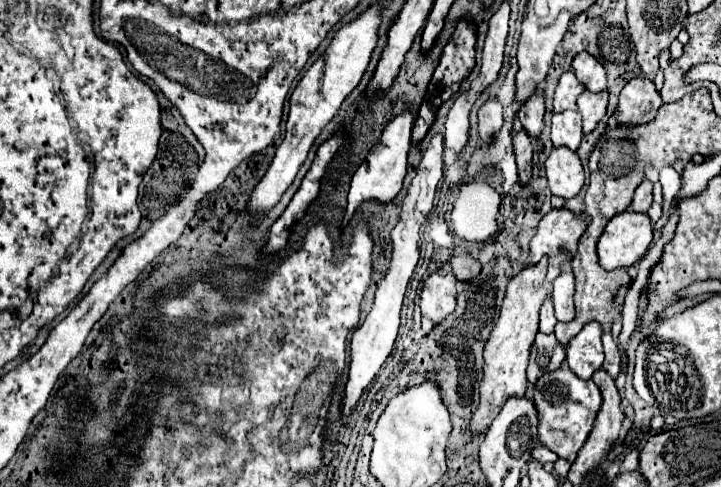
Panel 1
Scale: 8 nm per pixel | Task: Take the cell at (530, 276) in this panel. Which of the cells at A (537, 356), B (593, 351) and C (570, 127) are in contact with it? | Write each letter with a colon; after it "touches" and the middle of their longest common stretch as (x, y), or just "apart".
A: touches (528, 358)
B: apart
C: apart

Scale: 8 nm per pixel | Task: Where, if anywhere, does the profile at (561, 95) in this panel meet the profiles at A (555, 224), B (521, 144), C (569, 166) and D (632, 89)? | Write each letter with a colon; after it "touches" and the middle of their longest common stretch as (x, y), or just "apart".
A: apart
B: apart
C: apart
D: apart

